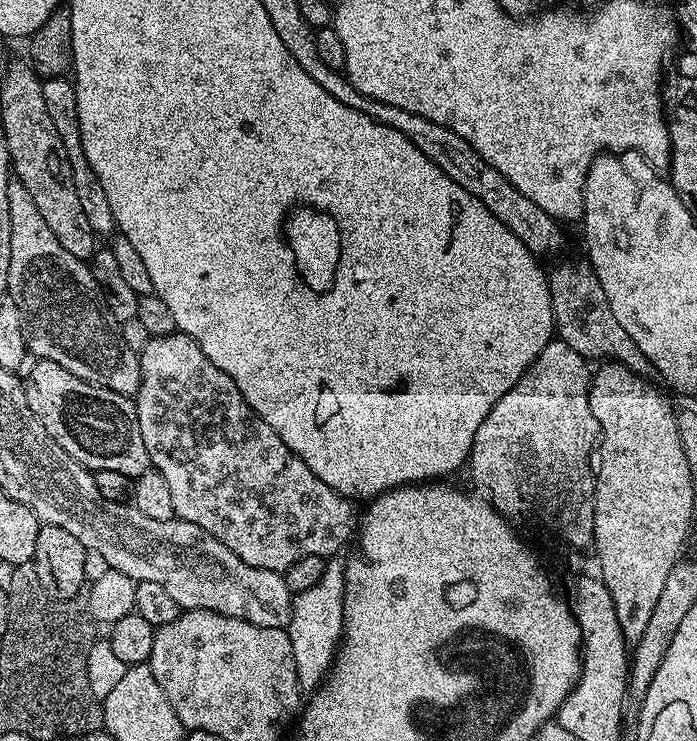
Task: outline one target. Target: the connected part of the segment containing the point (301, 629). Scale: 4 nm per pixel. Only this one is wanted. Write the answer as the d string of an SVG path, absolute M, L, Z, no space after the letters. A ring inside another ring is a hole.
M329 559L324 573L292 598L292 613L286 631L290 646L294 646L294 666L298 666L298 678L304 690L315 690L323 684L344 634L344 564L338 561Z

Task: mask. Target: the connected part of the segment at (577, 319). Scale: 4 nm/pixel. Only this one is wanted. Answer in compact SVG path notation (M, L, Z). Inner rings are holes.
M580 258L577 264L560 264L553 272L547 273L548 289L552 295L552 317L556 323L554 332L566 346L570 346L585 361L615 362L626 366L643 380L657 379L656 367L638 350L634 338L622 330L618 318L614 318L614 310L610 310L610 302L606 302L606 290L602 290L602 282L594 274L587 259Z

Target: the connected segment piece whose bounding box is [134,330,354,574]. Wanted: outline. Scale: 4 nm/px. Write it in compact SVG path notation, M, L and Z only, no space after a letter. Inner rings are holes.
M177 330L165 336L153 336L145 341L144 349L141 347L138 352L140 385L134 397L138 430L142 430L142 442L146 442L149 465L156 469L158 474L162 474L170 488L175 519L194 522L194 526L202 526L202 530L218 538L222 546L230 546L230 550L234 550L234 554L238 554L242 562L258 566L262 570L284 574L287 573L287 568L294 567L299 560L304 560L307 556L335 557L336 551L347 542L348 535L351 532L353 535L354 532L353 505L348 497L339 496L337 492L330 490L330 486L326 486L326 482L322 482L322 478L318 478L318 474L314 474L314 470L310 470L310 466L306 466L306 462L302 462L302 458L298 458L298 454L294 454L290 446L286 446L286 442L282 442L282 438L278 438L278 434L274 434L270 426L266 426L264 419L248 405L246 398L242 398L242 390L234 386L230 374L222 374L222 370L218 370L218 366L214 366L214 362L210 362L210 358L202 354L198 342L190 339L185 332Z

